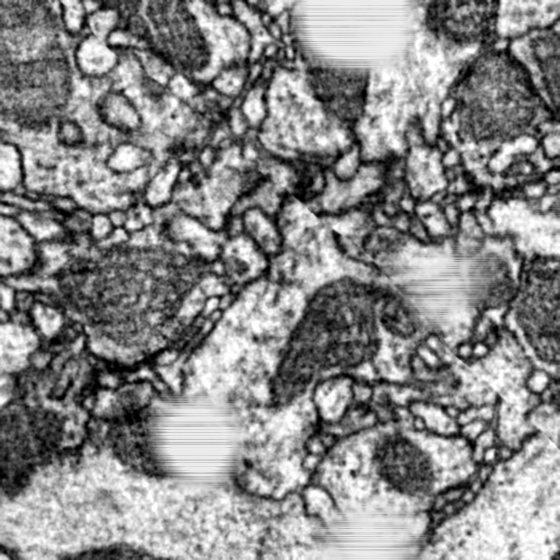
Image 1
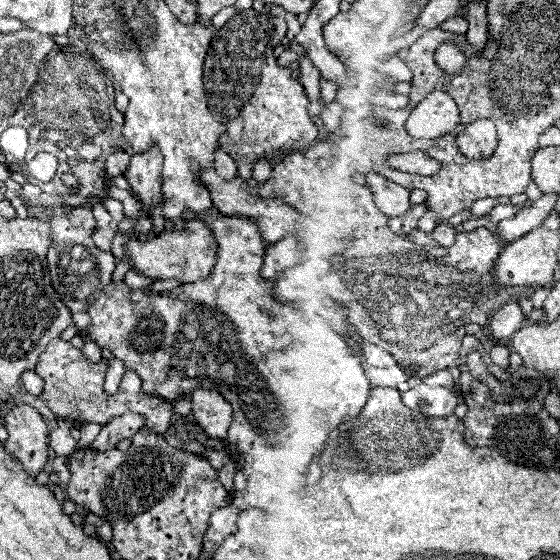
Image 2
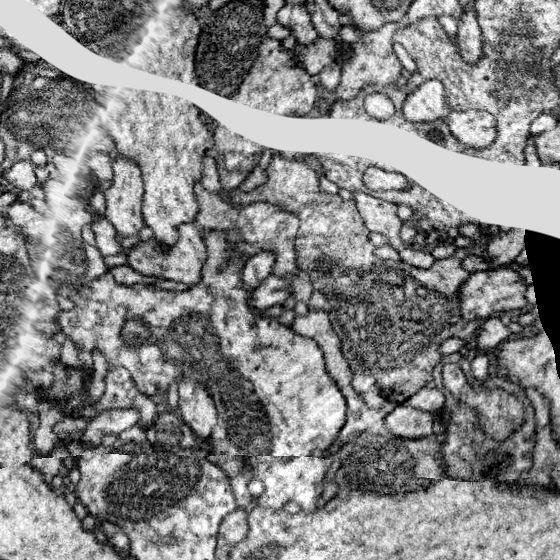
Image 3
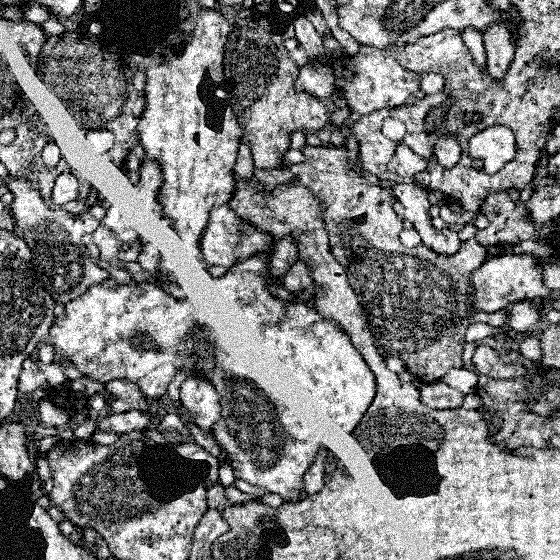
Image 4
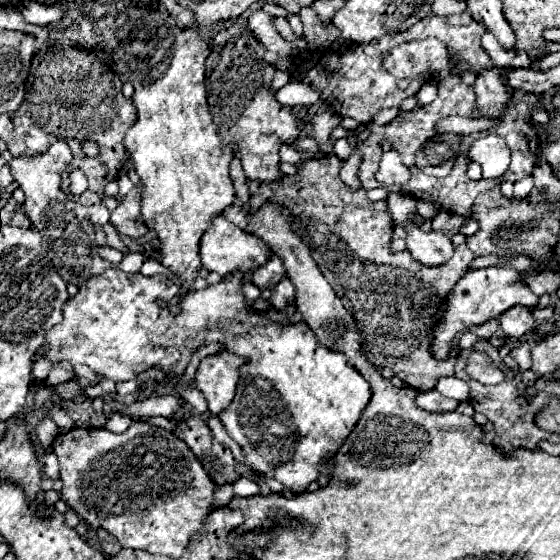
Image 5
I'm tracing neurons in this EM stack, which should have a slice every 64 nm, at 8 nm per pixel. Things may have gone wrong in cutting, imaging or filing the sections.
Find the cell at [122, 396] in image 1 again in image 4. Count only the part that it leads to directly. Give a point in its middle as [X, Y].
[434, 395]

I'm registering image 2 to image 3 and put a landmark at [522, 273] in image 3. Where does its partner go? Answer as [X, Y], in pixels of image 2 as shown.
[545, 247]

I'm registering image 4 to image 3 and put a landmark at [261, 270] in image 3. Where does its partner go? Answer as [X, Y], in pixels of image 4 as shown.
[292, 249]

